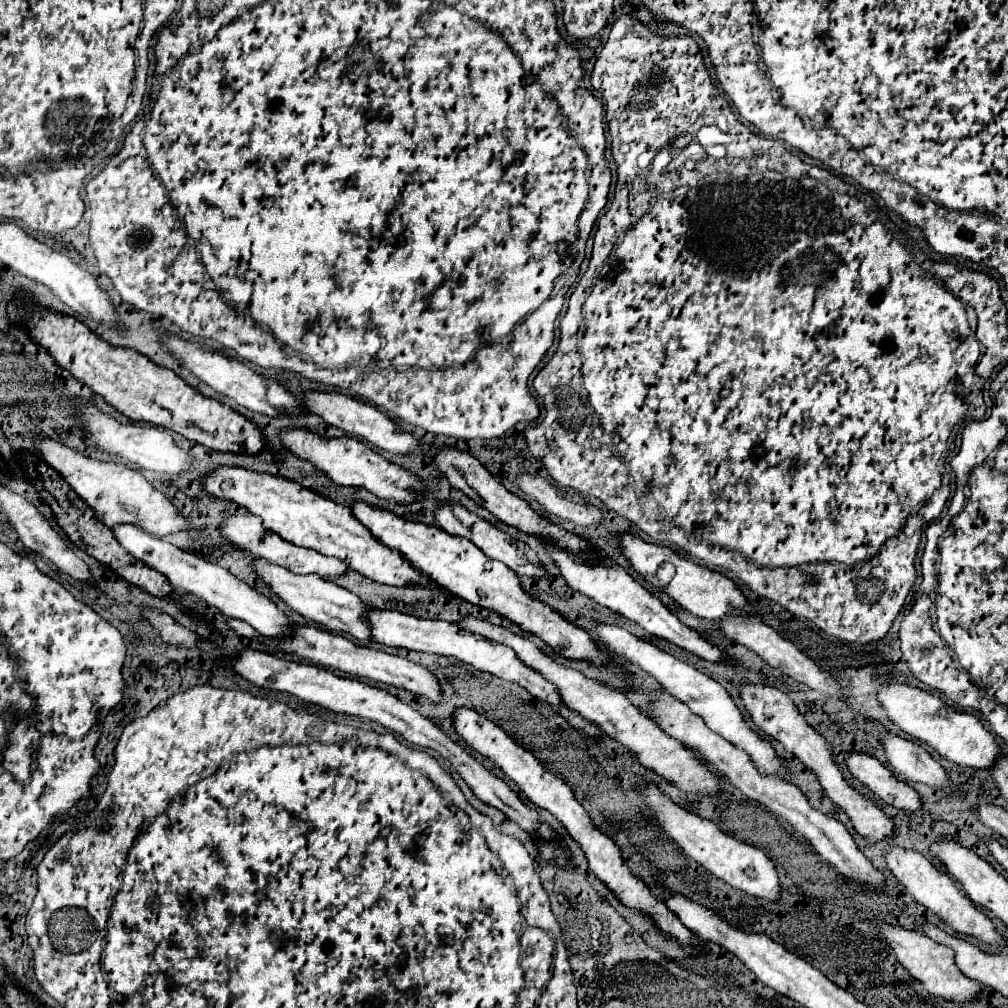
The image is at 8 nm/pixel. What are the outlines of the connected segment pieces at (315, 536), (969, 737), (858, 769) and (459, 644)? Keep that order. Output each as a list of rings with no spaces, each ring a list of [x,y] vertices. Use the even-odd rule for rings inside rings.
[[[221,467],[213,471],[209,477],[205,477],[203,487],[213,497],[229,499],[249,509],[253,515],[263,519],[263,525],[267,529],[273,529],[285,541],[299,547],[315,549],[323,555],[337,557],[345,561],[353,571],[377,583],[393,585],[393,587],[413,585],[427,589],[443,589],[441,585],[433,583],[425,573],[415,571],[413,565],[407,563],[403,555],[399,555],[399,551],[387,549],[387,545],[375,539],[371,531],[355,519],[349,507],[333,503],[331,499],[325,499],[309,489],[303,489],[295,481],[287,481],[283,477],[273,477],[273,475],[261,475],[239,467]]]
[[[891,683],[889,687],[883,685],[879,687],[877,699],[887,711],[887,717],[907,735],[927,743],[933,747],[943,759],[957,763],[961,767],[971,767],[971,769],[993,769],[1001,751],[999,745],[995,743],[993,735],[983,727],[983,723],[965,711],[957,711],[951,705],[945,705],[939,697],[909,687],[909,685],[897,685]]]
[[[851,753],[847,755],[847,767],[853,777],[867,785],[869,791],[885,805],[911,813],[923,809],[919,793],[907,783],[899,781],[879,759],[865,753]]]
[[[371,611],[369,613],[369,621],[371,621],[371,637],[373,641],[377,643],[383,643],[383,645],[395,645],[395,647],[405,647],[405,649],[411,649],[411,651],[425,651],[425,653],[435,653],[435,655],[445,655],[445,657],[453,657],[457,661],[463,661],[467,665],[473,665],[475,669],[479,671],[485,671],[485,673],[491,673],[499,679],[505,679],[505,681],[515,681],[517,685],[521,685],[523,689],[527,689],[533,697],[541,699],[541,701],[547,701],[551,703],[551,707],[563,717],[567,719],[567,723],[577,729],[579,733],[583,733],[585,737],[599,737],[601,735],[601,729],[587,721],[585,717],[581,717],[579,713],[575,713],[573,709],[569,709],[563,699],[559,697],[559,689],[555,689],[555,685],[551,685],[551,681],[547,681],[541,673],[537,673],[535,669],[523,665],[523,661],[519,661],[519,657],[515,655],[515,651],[511,651],[507,645],[501,645],[501,643],[495,643],[495,641],[489,641],[487,637],[483,635],[477,635],[477,633],[471,633],[471,631],[465,631],[461,629],[457,623],[449,623],[449,621],[433,621],[433,619],[417,619],[413,615],[405,615],[405,613],[399,613],[399,611]]]

